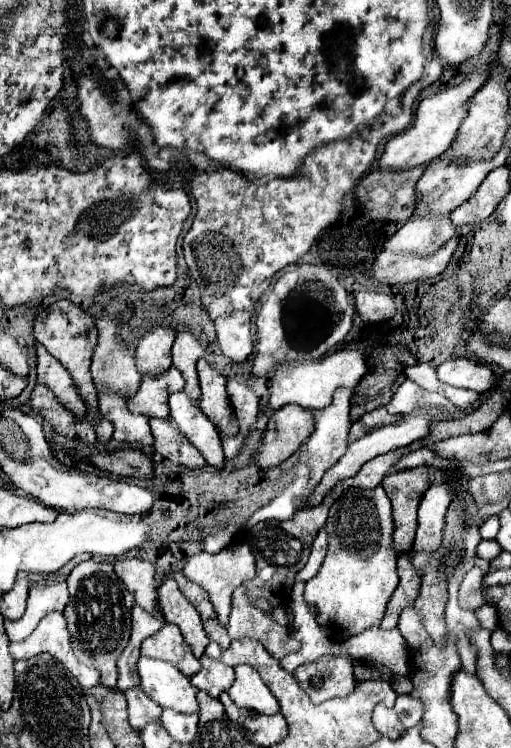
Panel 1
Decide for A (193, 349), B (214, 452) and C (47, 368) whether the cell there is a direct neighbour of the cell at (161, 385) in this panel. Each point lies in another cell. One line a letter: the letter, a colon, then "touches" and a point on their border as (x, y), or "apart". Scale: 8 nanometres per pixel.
A: touches (181, 374)
B: touches (167, 400)
C: apart

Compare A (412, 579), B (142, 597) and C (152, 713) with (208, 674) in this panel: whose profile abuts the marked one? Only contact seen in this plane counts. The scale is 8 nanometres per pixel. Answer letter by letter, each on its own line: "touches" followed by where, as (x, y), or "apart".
A: apart
B: apart
C: apart

